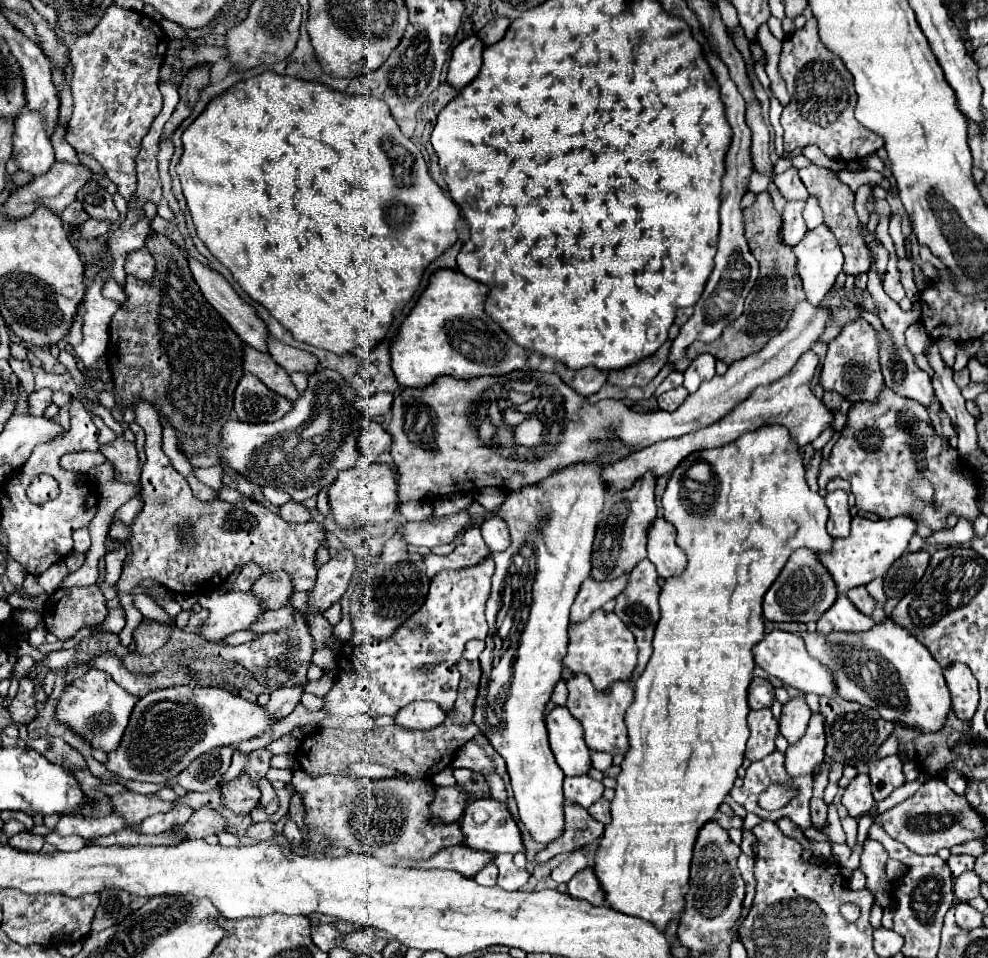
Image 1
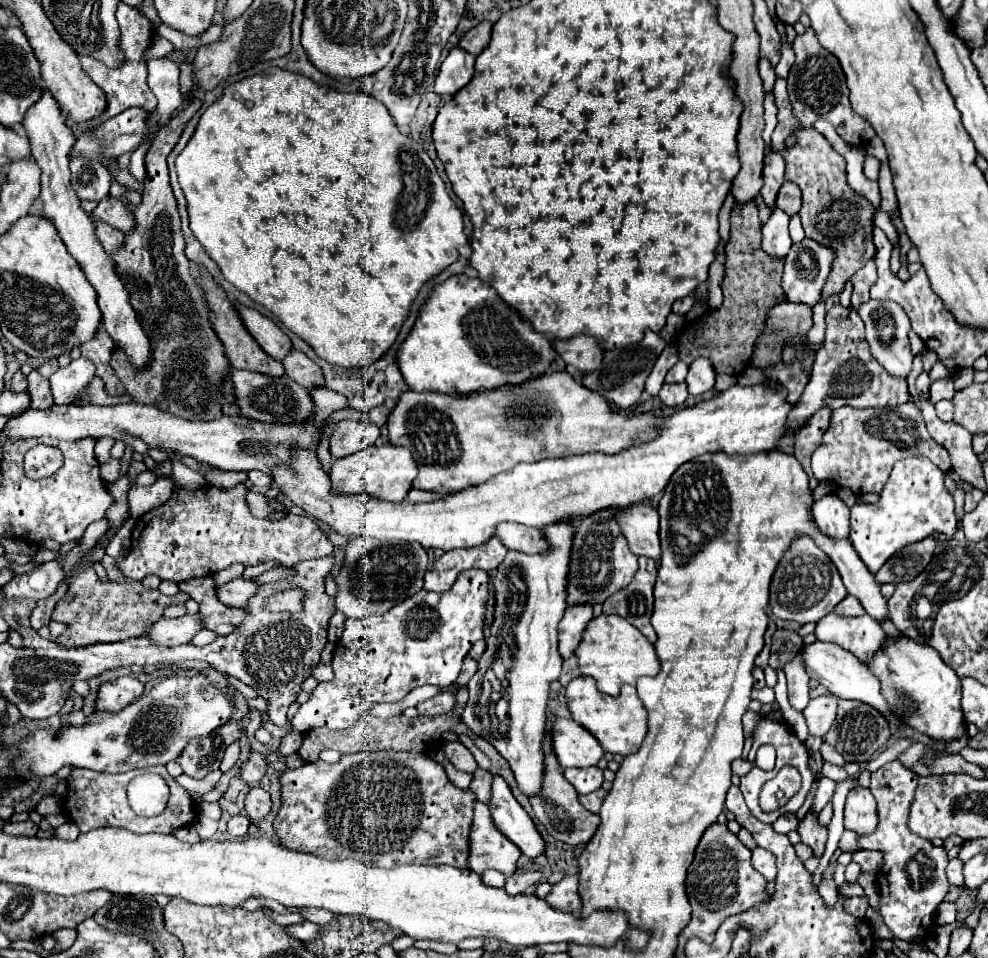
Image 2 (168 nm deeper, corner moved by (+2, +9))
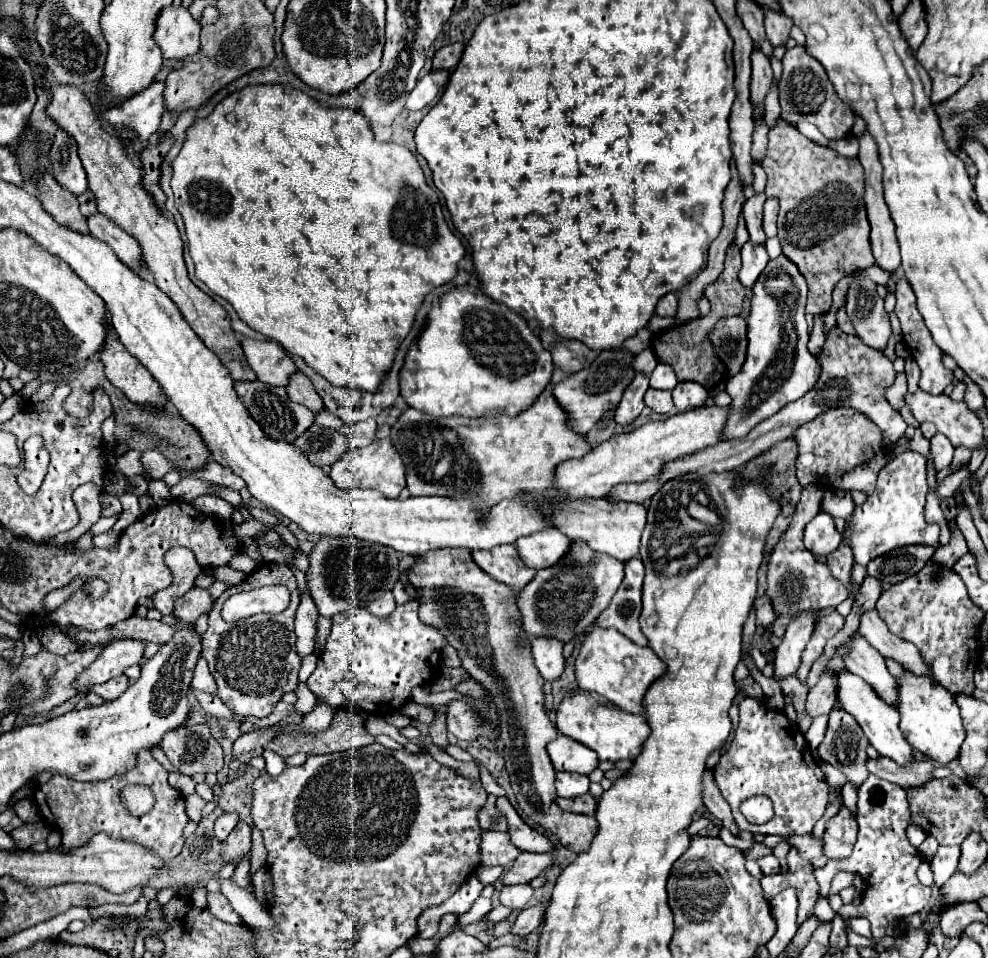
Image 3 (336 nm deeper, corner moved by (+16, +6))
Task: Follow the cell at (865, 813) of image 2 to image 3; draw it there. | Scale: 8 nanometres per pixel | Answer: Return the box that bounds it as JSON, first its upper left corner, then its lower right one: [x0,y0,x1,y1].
[824,805,858,859]

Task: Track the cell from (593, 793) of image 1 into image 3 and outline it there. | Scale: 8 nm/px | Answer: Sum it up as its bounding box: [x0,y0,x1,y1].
[556,773,588,797]

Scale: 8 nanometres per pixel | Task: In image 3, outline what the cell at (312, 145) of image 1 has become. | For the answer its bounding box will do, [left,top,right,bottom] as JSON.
[170,83,466,391]

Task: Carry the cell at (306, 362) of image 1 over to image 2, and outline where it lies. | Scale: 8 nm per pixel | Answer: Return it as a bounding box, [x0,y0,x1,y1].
[282,350,324,390]

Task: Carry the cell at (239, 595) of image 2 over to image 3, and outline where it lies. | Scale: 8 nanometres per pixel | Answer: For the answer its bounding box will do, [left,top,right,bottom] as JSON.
[174,587,214,623]

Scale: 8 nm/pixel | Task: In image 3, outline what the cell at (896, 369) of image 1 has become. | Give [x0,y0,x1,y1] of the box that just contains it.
[846,281,892,347]

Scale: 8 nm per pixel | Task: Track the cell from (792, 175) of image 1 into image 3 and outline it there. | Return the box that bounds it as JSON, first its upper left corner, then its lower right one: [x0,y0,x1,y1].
[764,199,778,237]

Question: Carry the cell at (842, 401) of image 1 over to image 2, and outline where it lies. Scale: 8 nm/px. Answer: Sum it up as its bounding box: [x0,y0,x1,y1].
[794,410,832,490]

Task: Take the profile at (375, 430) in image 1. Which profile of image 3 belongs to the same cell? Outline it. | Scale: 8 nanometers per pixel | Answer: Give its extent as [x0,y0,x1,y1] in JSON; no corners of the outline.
[294,425,350,467]

